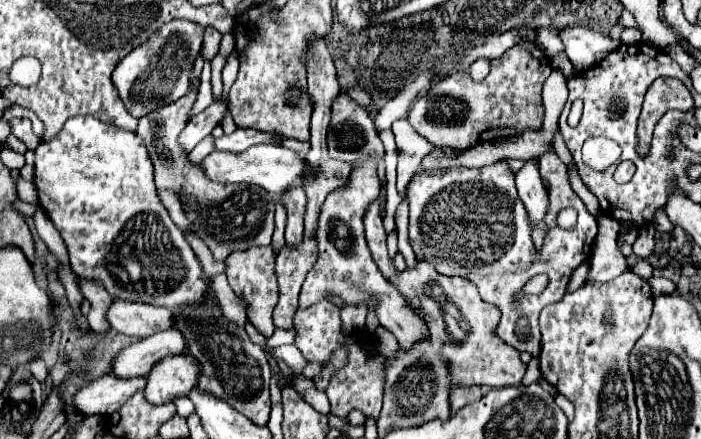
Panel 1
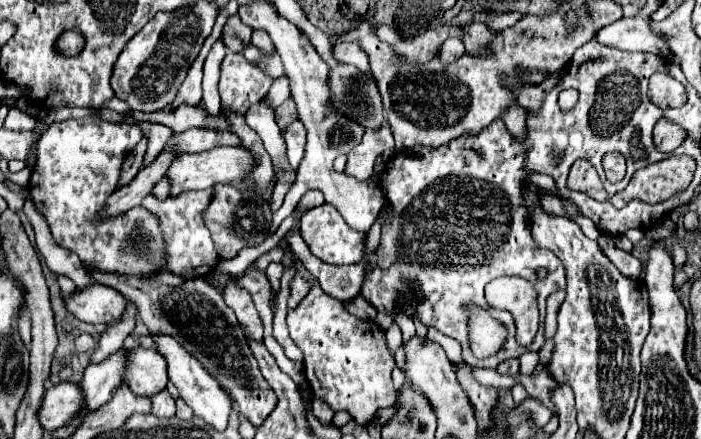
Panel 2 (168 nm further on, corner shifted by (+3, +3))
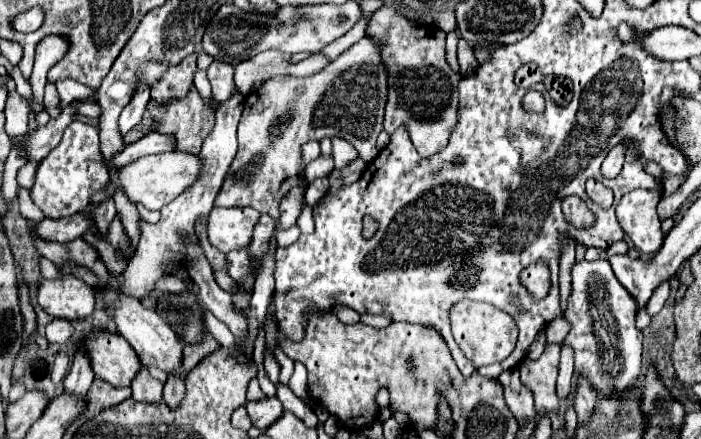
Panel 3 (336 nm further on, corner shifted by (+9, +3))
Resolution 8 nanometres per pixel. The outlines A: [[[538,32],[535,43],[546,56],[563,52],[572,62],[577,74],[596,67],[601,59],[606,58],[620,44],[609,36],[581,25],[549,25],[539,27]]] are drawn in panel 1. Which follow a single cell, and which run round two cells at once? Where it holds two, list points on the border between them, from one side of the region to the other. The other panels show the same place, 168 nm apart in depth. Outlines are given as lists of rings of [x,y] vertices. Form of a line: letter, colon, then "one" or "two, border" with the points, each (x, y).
A: two, border (565, 26), (558, 34), (563, 51)

